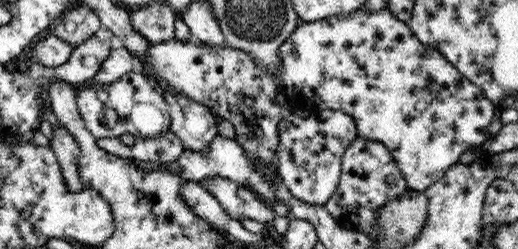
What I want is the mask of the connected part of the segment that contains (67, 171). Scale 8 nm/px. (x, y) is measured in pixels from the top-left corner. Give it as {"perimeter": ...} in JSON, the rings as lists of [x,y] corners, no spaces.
{"perimeter":[[[62,127],[62,129],[54,131],[54,139],[52,139],[50,147],[58,157],[58,163],[62,165],[62,177],[66,181],[66,187],[74,193],[84,191],[86,187],[84,187],[82,177],[78,173],[78,161],[80,161],[82,151],[80,151],[78,143],[74,141],[74,137]]]}

